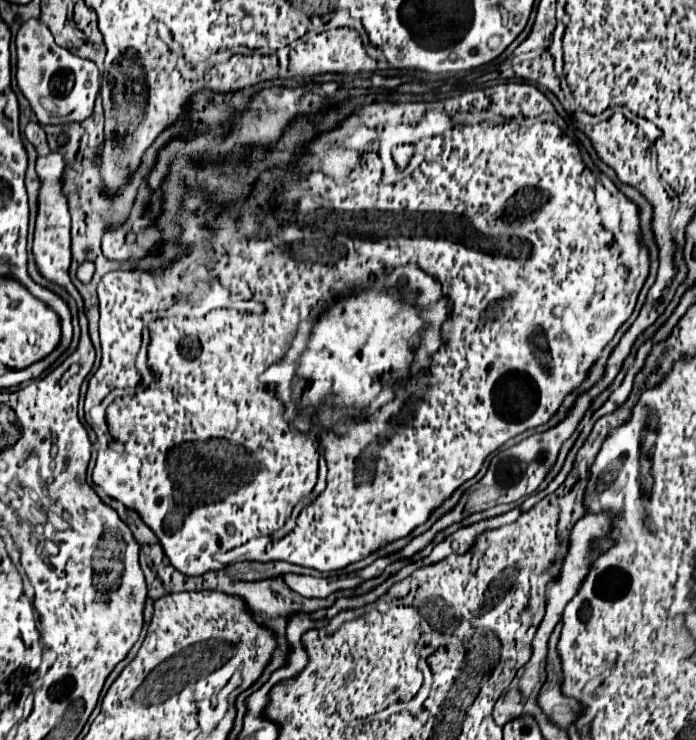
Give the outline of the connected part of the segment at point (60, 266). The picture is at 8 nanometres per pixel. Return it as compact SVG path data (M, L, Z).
M51 152L47 156L37 158L37 176L41 180L39 188L39 210L37 210L37 226L35 226L35 242L33 242L33 254L39 266L39 272L47 278L63 286L65 290L73 290L73 282L69 278L69 266L71 266L71 216L69 216L69 206L67 198L63 194L63 170L65 170L65 160L59 152Z

